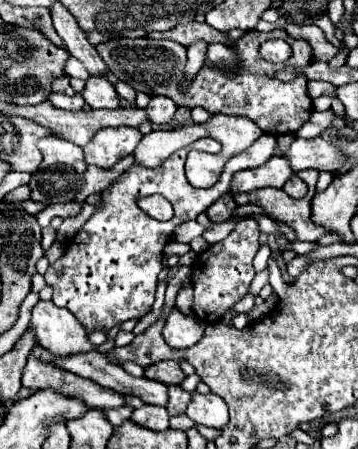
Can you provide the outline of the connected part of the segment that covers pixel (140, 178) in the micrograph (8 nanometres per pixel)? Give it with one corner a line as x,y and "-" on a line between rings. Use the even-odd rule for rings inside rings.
264,133
244,153
228,159
224,171
216,181
216,187
208,187
208,189
198,189
188,183
184,175
184,163
188,151
192,149
218,153
220,143
216,139
206,137
194,141
188,147
182,147
174,151
156,169
148,169
144,165
134,163
118,177
118,181
112,187
108,187
102,193
102,199
96,205
94,215
74,237
76,245
70,241
66,245
64,257
58,259
54,265
50,265
48,271
44,273
46,283
52,285
54,289
52,301
58,307
70,309
72,315
80,321
80,325
84,325
88,333
92,333
96,327
110,331
114,325
120,325
128,319
140,319
142,315
146,315
154,303
158,273
164,267
162,249
172,239
176,225
196,219
218,197
228,193
232,173
240,169
252,169
264,165
272,157
274,145
276,145
276,137
-
154,193
160,193
172,203
174,217
170,221
158,221
138,207
138,199

